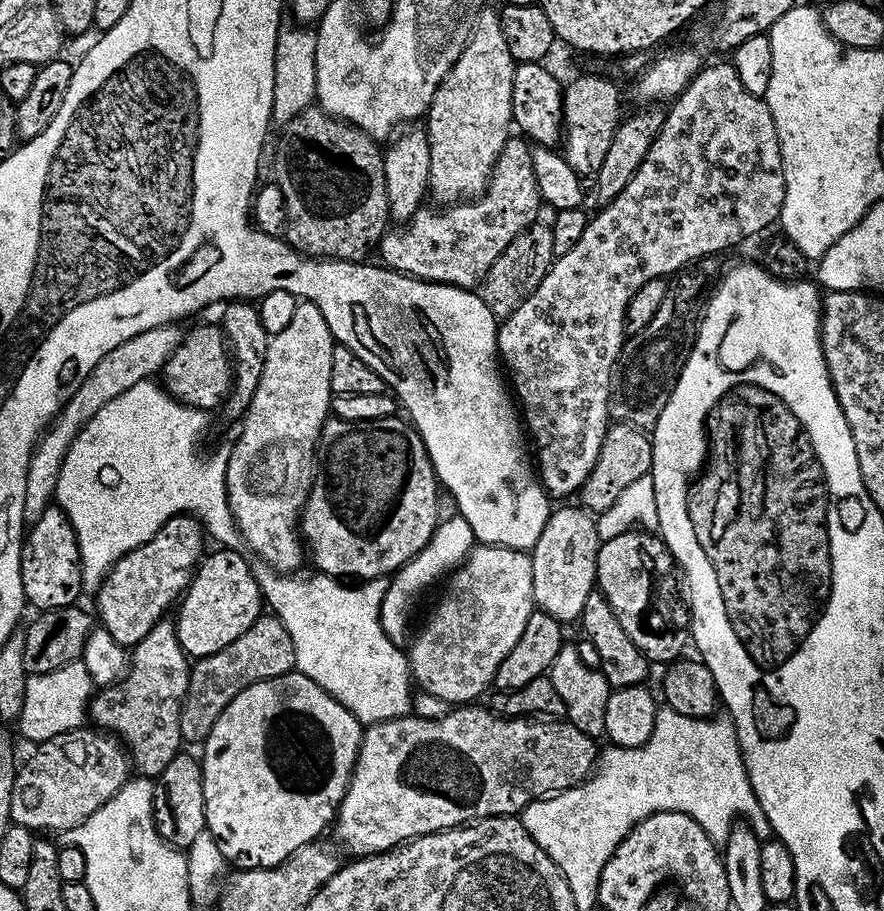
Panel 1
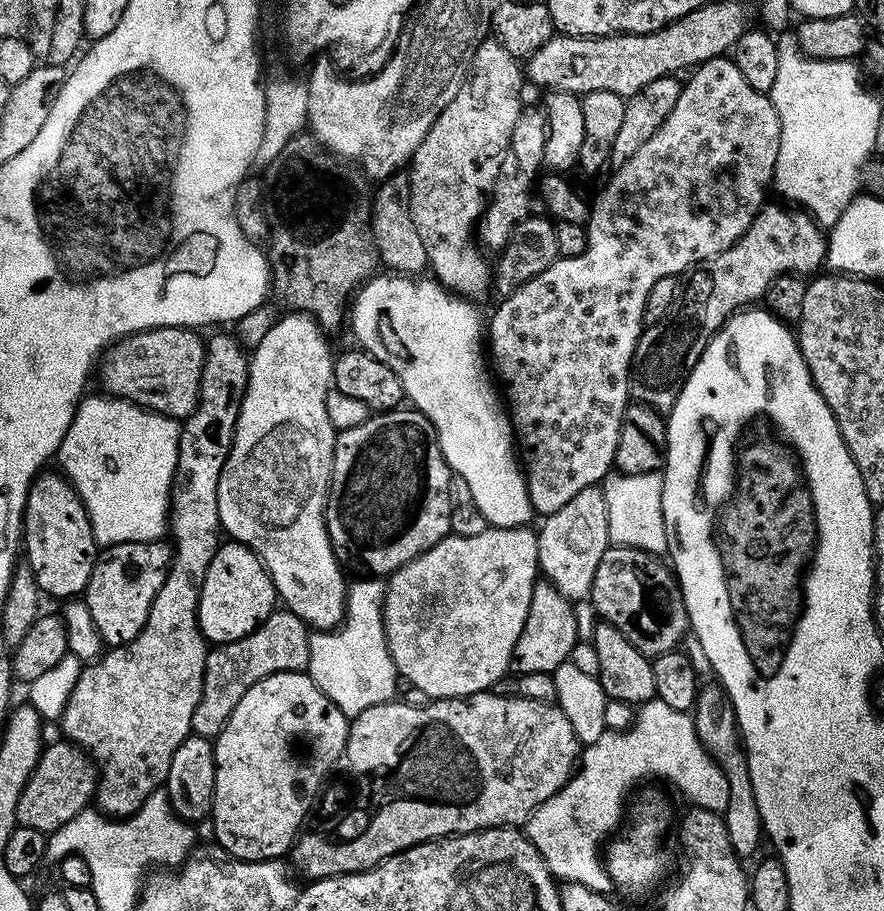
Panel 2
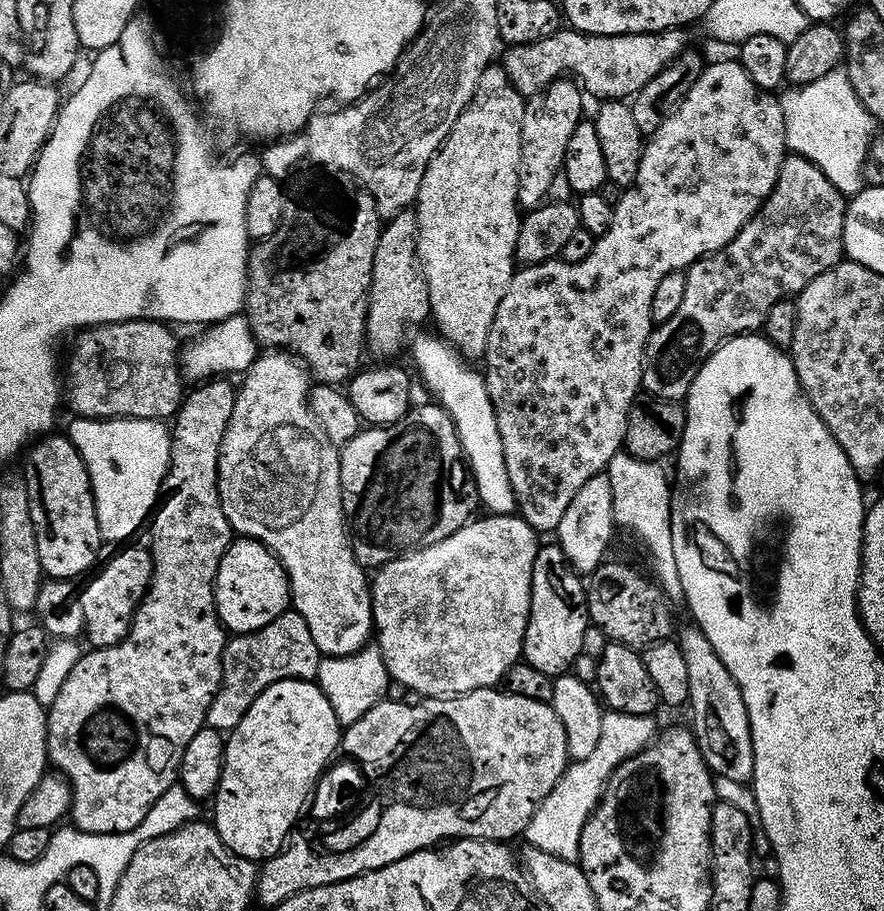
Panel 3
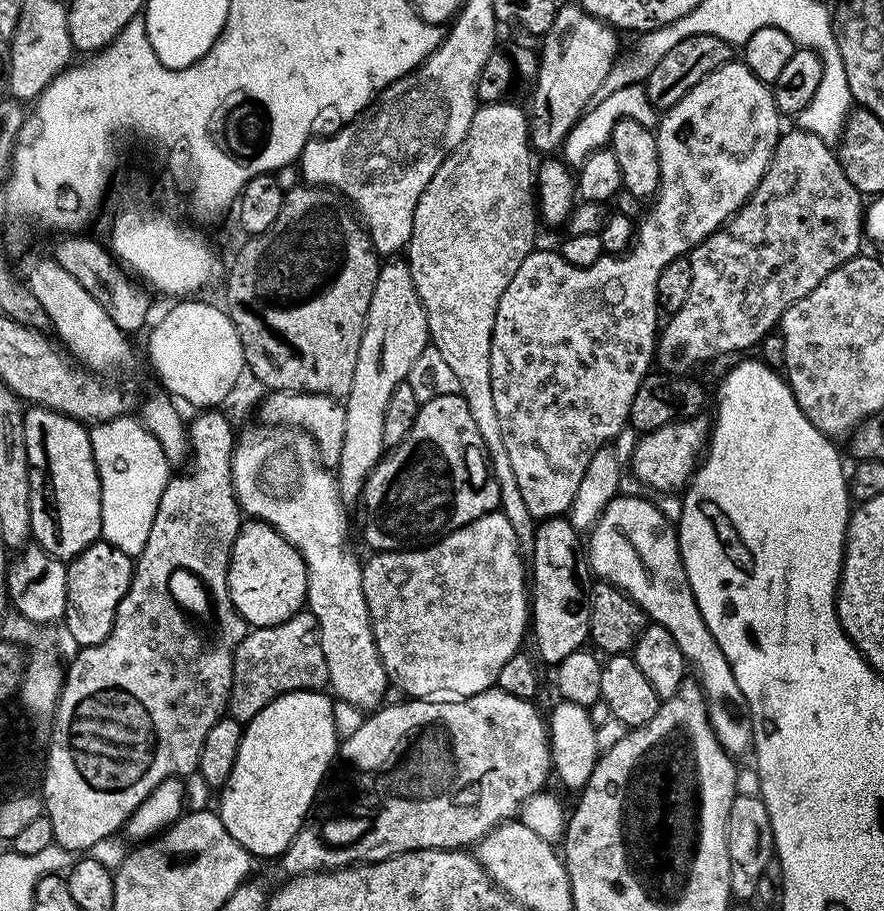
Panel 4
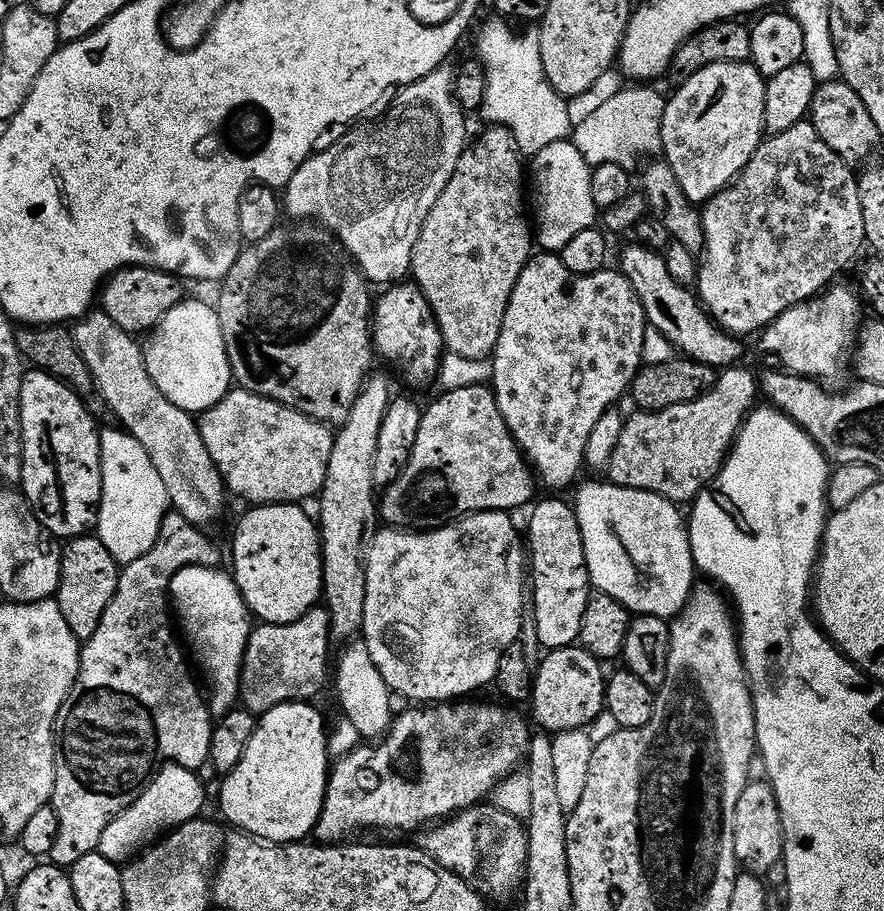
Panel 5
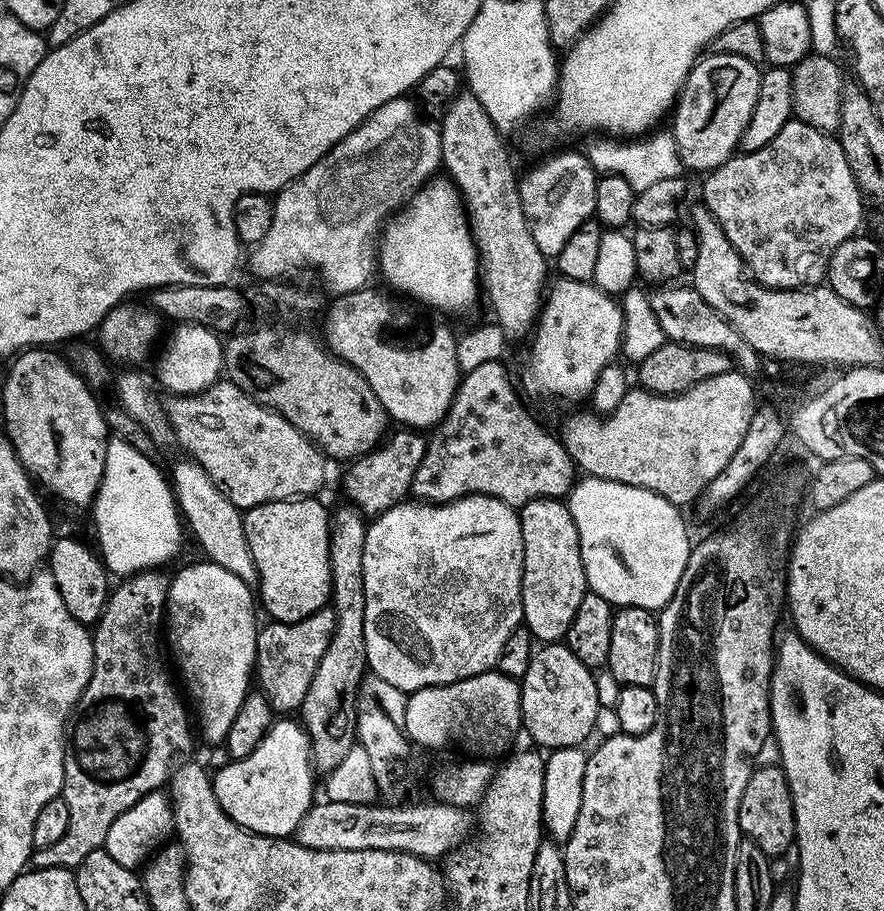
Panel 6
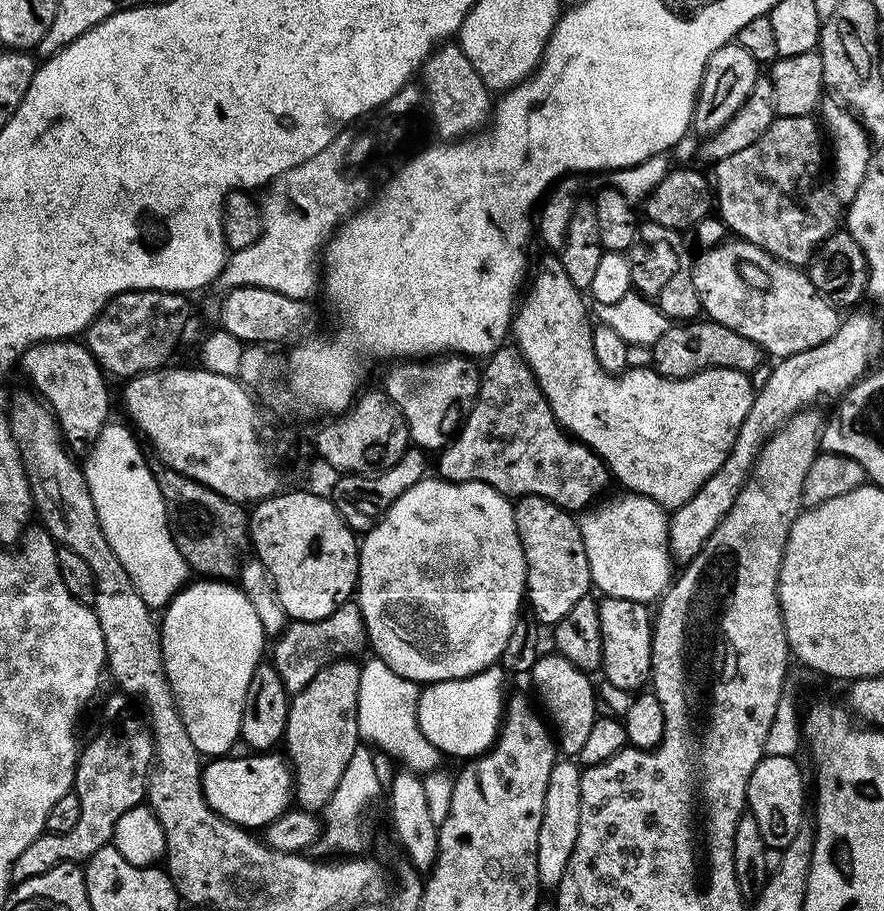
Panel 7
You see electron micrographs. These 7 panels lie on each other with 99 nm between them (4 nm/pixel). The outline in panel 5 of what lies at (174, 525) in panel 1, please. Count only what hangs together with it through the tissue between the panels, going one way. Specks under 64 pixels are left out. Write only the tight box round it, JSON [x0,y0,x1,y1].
[54,534,121,642]

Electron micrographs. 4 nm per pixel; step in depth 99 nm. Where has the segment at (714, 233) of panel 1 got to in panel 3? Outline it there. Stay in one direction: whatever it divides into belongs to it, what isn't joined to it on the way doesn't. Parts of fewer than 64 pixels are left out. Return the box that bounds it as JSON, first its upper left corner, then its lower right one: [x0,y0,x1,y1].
[482,59,785,534]

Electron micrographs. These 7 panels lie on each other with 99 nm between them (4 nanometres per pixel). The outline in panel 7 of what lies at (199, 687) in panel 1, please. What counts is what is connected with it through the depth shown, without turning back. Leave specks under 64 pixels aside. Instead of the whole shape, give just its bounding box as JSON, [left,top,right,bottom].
[270,602,369,694]

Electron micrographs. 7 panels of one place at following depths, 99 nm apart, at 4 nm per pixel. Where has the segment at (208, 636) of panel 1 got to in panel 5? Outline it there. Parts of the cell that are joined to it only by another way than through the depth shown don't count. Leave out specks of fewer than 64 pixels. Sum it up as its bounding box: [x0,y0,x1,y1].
[230,502,324,624]

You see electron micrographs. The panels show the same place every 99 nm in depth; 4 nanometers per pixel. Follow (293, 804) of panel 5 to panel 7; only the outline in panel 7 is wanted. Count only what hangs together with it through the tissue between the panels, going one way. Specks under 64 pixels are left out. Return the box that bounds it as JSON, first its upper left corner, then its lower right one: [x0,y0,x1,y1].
[200,754,294,830]

